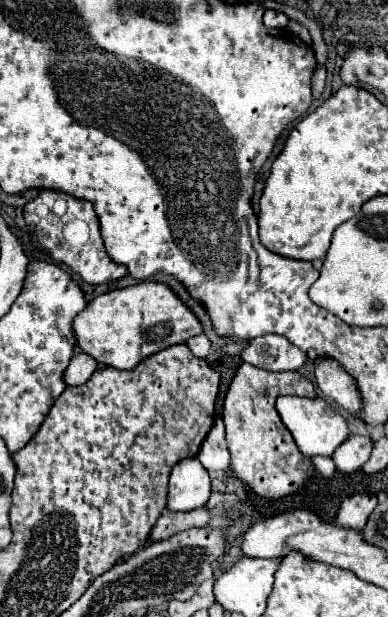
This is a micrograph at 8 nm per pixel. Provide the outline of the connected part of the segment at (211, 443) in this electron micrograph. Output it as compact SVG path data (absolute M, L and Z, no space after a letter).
M218 417L214 421L212 431L208 433L208 439L204 439L204 443L202 443L202 447L198 452L197 458L208 471L226 471L226 469L230 469L230 451L226 447L226 439L224 439L222 429L224 429L224 423Z

